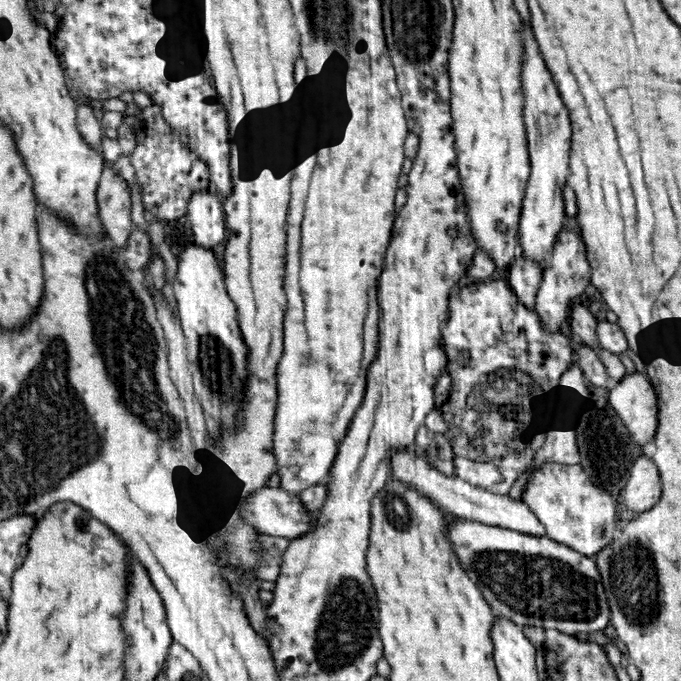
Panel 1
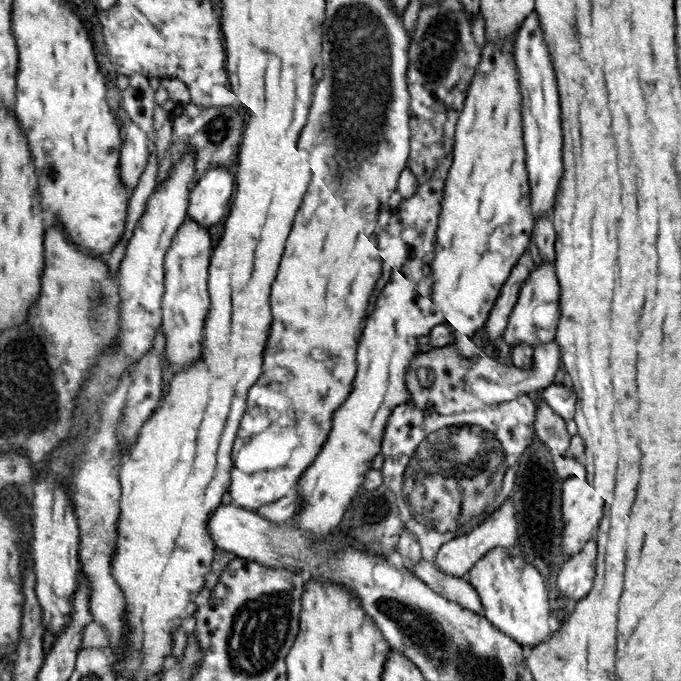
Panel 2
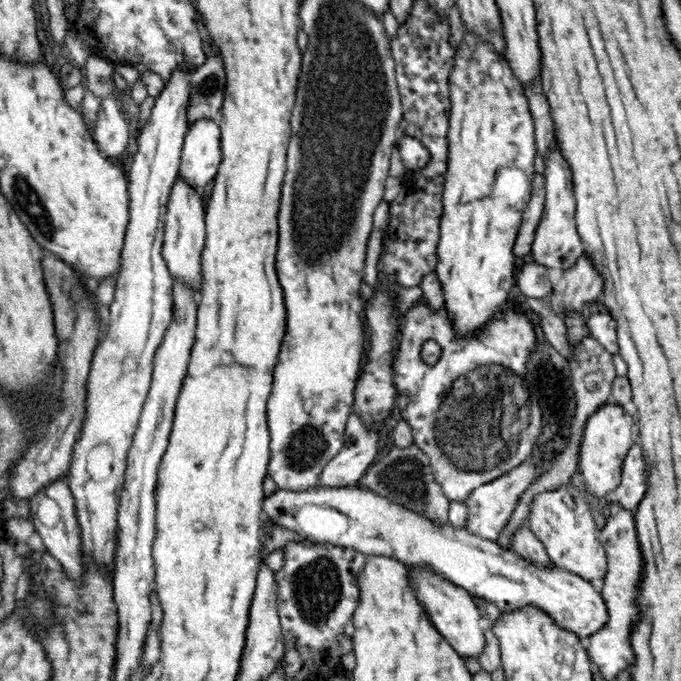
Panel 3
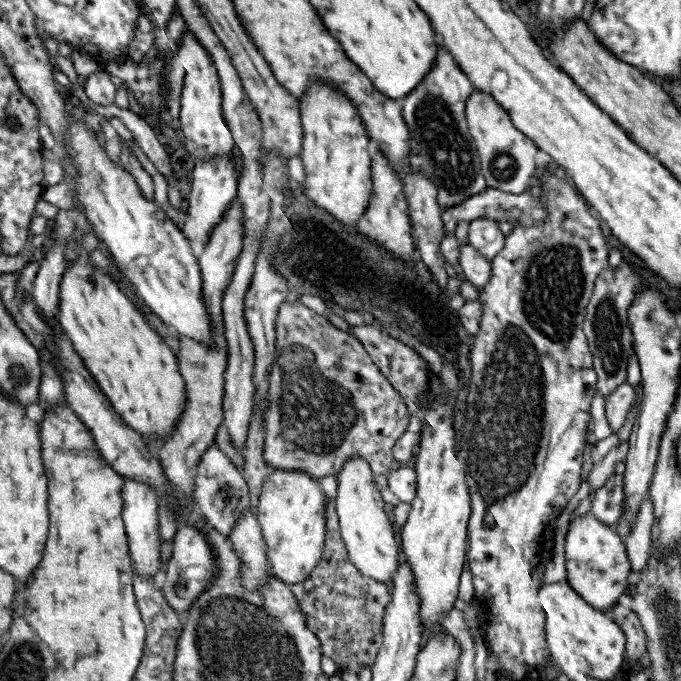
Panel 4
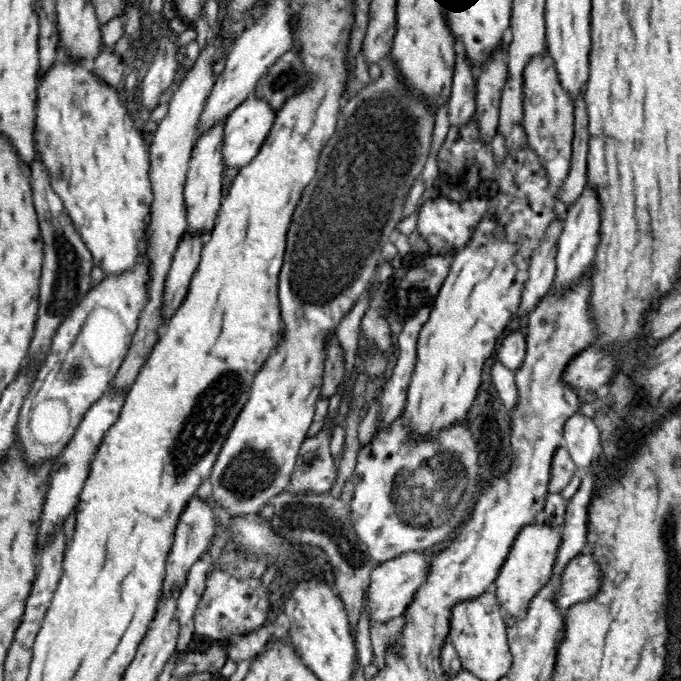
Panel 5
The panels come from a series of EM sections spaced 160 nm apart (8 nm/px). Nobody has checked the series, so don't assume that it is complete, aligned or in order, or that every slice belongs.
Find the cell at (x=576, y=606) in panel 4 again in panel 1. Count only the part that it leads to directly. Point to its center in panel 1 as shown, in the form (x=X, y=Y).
(x=573, y=512)

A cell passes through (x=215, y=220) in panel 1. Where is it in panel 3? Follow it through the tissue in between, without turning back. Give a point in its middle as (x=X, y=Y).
(x=201, y=153)

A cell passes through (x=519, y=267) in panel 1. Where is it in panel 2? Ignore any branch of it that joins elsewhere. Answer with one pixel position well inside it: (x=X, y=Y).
(x=498, y=316)

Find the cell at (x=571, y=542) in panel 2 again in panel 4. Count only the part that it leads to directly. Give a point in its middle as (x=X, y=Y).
(x=597, y=566)

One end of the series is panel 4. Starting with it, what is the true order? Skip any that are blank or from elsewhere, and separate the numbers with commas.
4, 5, 3, 2, 1

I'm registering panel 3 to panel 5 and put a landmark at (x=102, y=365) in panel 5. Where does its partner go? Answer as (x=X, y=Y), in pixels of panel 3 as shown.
(x=137, y=396)

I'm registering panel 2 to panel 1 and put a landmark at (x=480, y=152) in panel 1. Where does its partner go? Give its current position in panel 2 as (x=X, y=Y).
(x=473, y=198)

